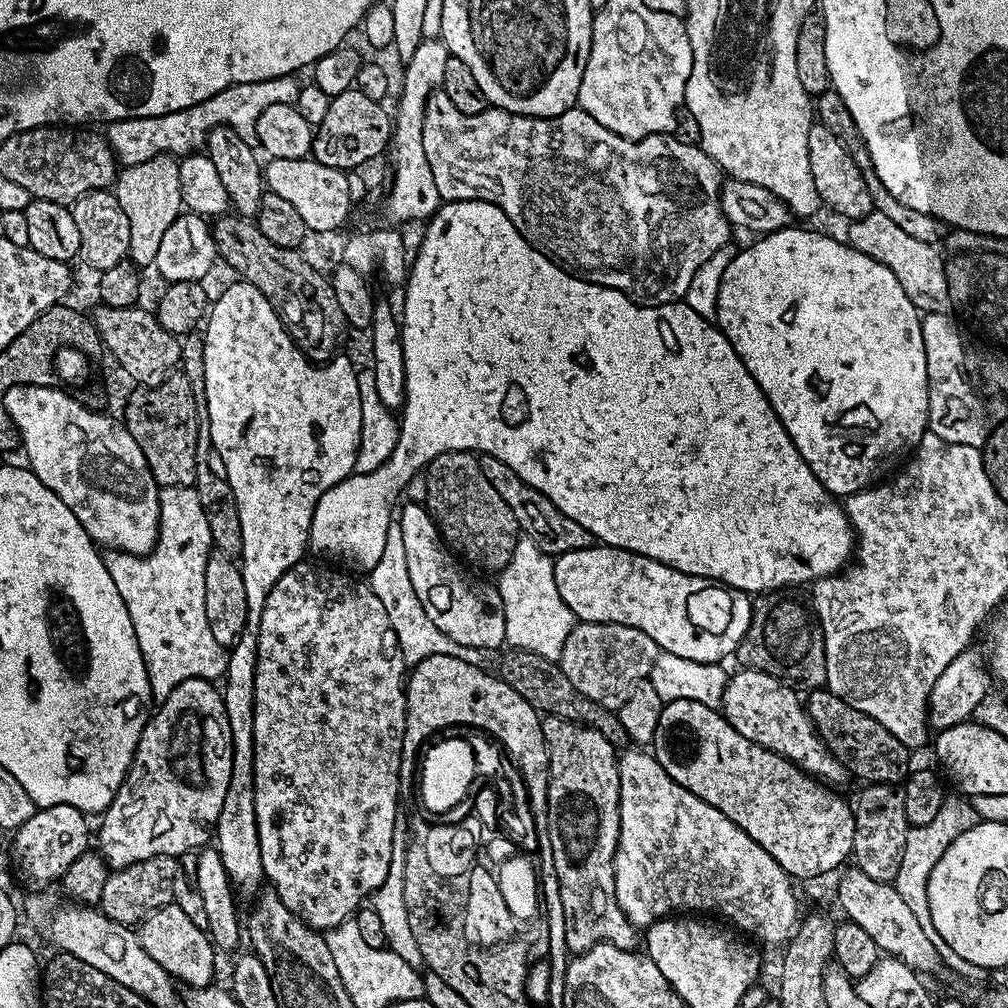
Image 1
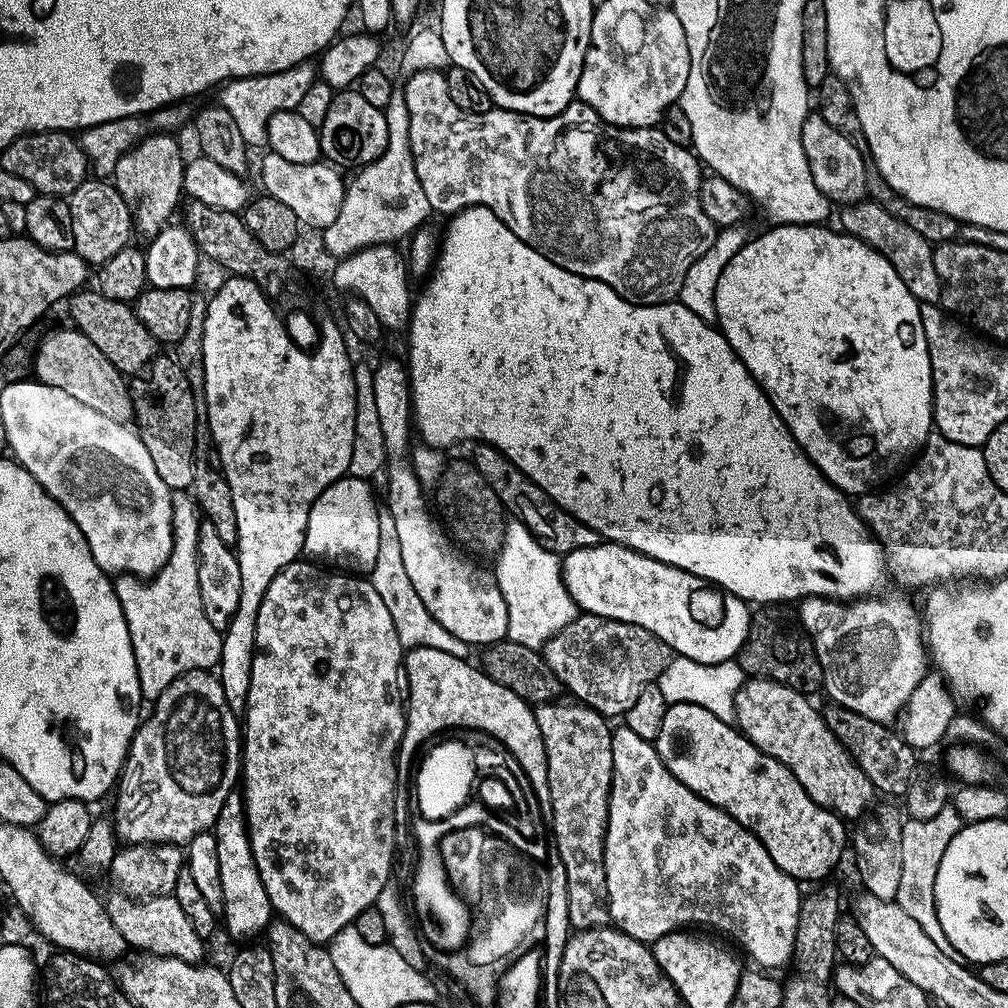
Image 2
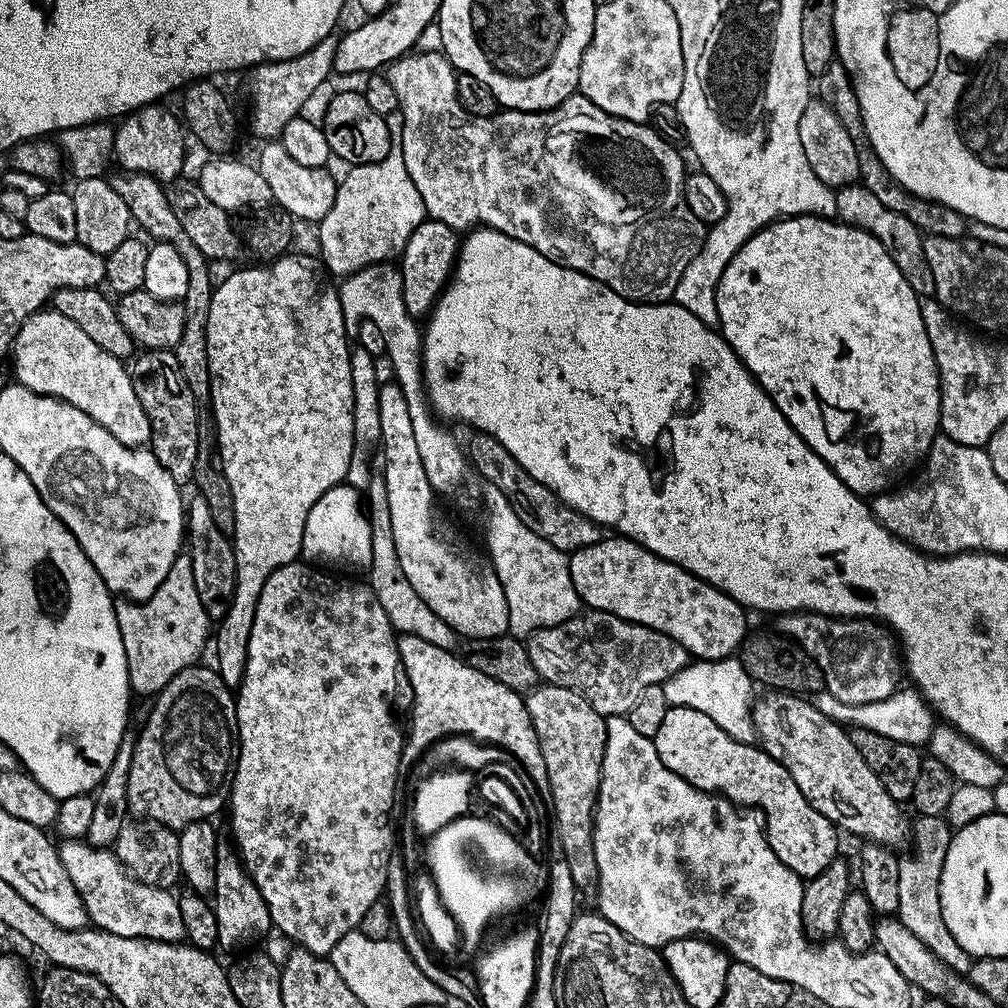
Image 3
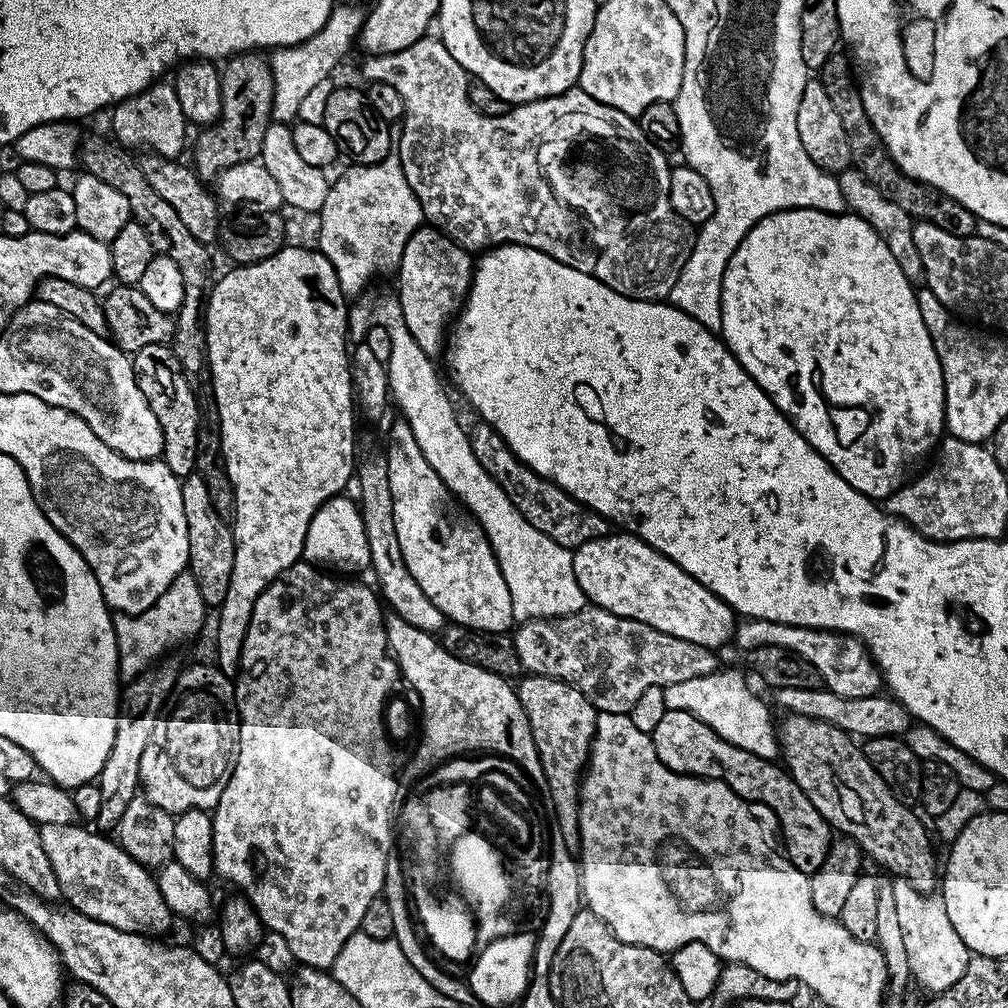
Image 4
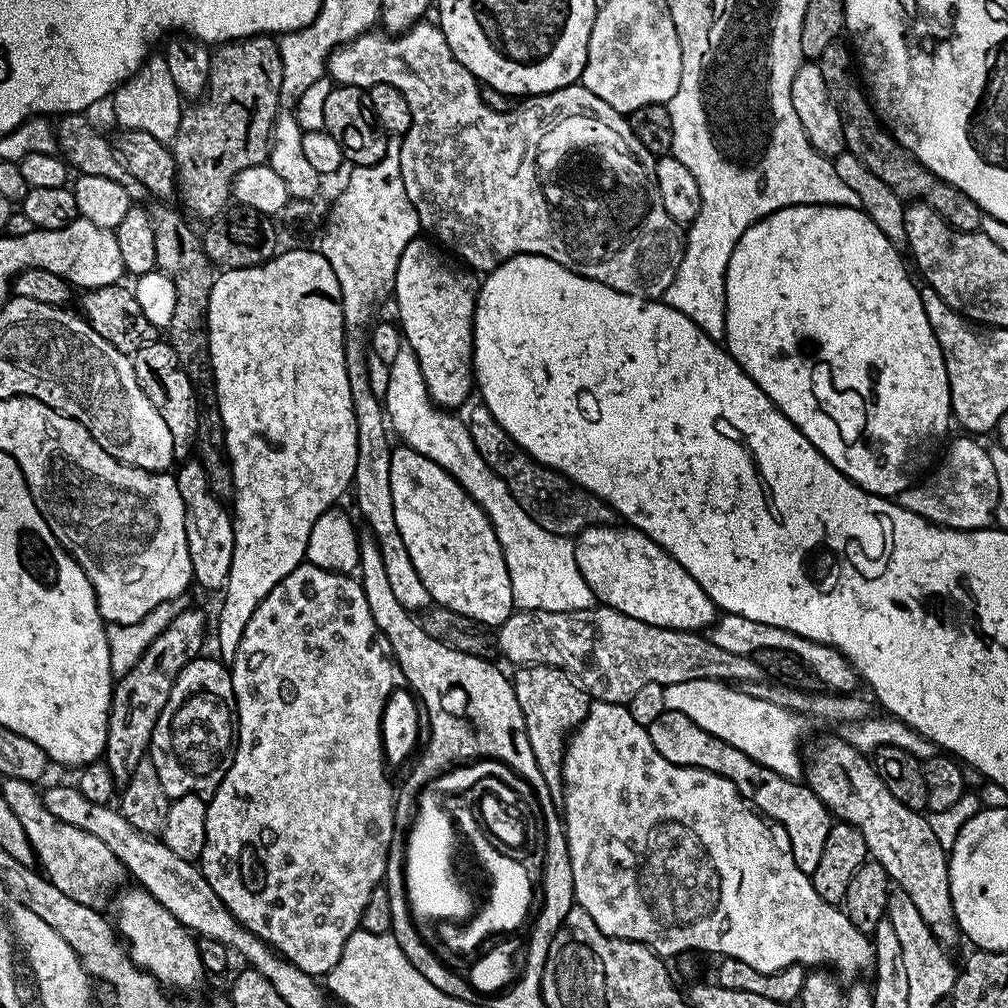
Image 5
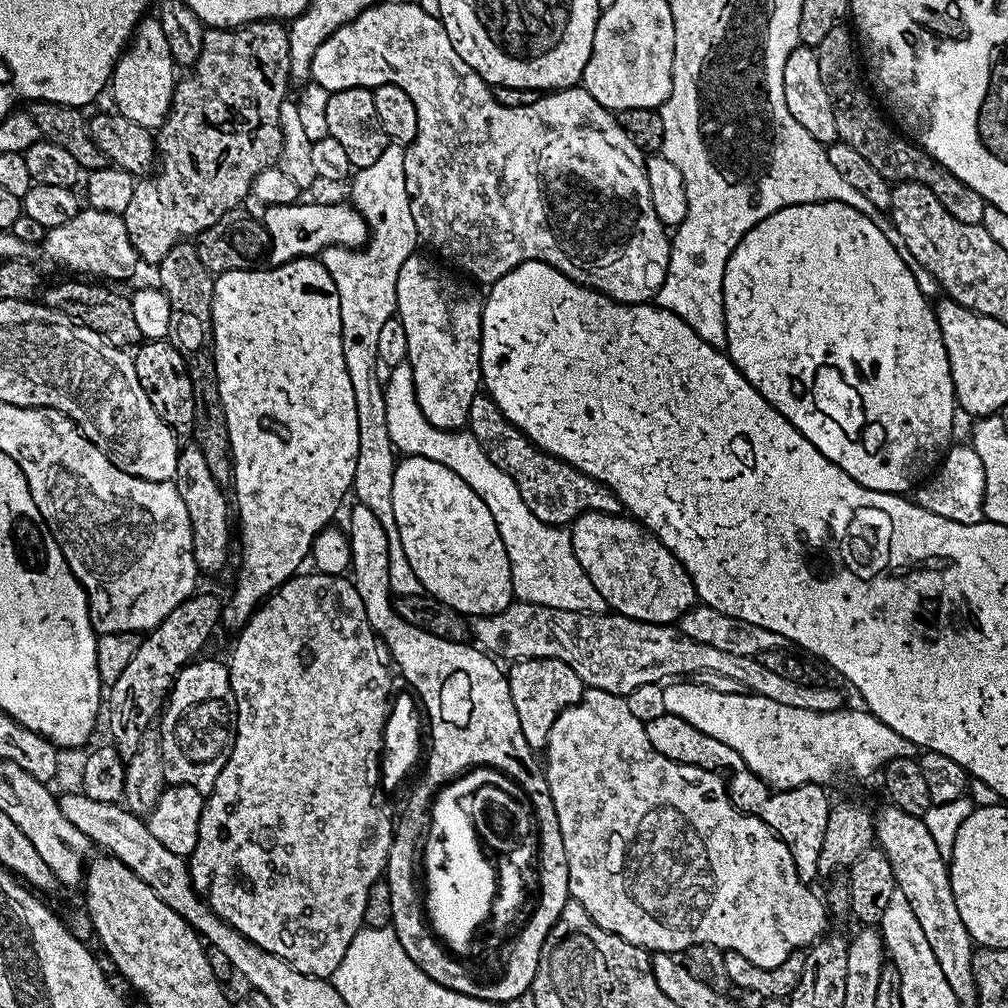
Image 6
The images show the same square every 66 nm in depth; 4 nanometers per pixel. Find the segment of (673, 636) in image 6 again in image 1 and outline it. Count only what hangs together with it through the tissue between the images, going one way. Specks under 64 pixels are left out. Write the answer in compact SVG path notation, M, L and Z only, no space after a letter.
M578 622L566 638L559 658L560 669L574 685L574 690L586 694L609 710L618 710L639 680L649 679L654 662L661 654L654 638L634 630L634 626L603 624L602 622Z

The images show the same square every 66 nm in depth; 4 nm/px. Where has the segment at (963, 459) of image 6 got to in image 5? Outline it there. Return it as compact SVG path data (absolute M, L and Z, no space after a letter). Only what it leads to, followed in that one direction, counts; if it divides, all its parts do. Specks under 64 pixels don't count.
M960 434L949 446L948 453L939 457L940 465L938 460L923 479L901 492L898 503L939 528L957 528L969 532L989 527L996 518L998 474L994 474L994 462L990 462L989 449L983 448L976 440L979 439Z

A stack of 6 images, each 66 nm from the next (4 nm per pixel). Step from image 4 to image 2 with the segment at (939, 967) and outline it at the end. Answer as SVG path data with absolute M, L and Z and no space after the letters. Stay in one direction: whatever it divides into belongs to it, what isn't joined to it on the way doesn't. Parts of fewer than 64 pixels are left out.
M949 806L938 810L934 818L905 819L902 826L902 878L898 881L895 901L902 906L902 910L906 910L906 914L910 914L910 918L914 918L914 922L918 922L918 926L922 926L922 930L926 930L930 942L934 942L934 946L947 953L952 952L952 947L946 934L942 934L942 922L938 922L938 910L934 902L934 878L938 874L942 854L946 854L946 846L954 842L954 834L958 834L965 823L958 810Z

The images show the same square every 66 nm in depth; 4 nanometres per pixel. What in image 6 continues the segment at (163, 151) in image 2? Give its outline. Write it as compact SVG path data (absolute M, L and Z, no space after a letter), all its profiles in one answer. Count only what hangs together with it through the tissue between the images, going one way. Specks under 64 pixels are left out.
M141 19L136 31L119 62L112 72L110 93L116 103L115 111L121 116L130 118L130 122L138 122L138 126L158 130L166 122L168 111L172 105L172 95L178 79L178 65L170 54L170 42L166 34L162 34L159 19Z

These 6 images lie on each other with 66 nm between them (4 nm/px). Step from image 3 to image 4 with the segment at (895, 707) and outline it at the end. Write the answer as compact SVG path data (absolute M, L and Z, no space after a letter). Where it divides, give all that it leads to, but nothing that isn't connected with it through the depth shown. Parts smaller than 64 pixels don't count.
M782 687L775 689L772 696L786 708L785 711L797 716L814 717L815 720L826 721L833 728L842 729L843 732L856 738L903 737L910 727L908 711L895 700L895 697L884 694L866 698L842 698L841 695L834 694L824 687L814 690Z

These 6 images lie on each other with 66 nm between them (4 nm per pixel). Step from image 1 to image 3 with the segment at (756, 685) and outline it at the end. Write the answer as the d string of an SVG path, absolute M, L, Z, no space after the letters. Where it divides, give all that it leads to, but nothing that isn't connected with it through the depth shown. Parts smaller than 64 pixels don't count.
M768 690L765 696L752 705L753 726L756 729L759 747L764 749L770 758L774 758L798 782L798 790L828 821L835 824L841 833L849 832L852 836L861 836L861 841L882 844L885 848L899 849L899 844L907 845L910 840L910 820L900 813L901 805L882 786L878 774L870 770L866 758L858 754L858 746L854 746L849 729L838 721L832 721L821 710L816 709L811 699L800 694Z

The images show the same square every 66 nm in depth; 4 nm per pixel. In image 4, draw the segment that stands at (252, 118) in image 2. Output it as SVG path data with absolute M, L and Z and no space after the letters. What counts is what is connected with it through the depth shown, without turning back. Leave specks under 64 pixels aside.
M337 3L330 18L318 34L306 38L301 44L289 48L277 48L271 53L272 77L274 78L274 98L272 99L272 120L291 125L299 117L302 101L313 86L329 79L332 71L340 64L340 59L348 52L351 44L357 43L360 27L364 24L365 13L351 8L348 4Z

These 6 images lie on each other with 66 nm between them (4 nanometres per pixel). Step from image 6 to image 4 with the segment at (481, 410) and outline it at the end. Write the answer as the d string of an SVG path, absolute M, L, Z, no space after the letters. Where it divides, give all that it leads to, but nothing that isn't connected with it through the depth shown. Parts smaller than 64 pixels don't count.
M476 422L470 428L472 437L472 449L474 458L482 462L482 470L494 478L506 490L510 502L534 526L534 530L542 530L546 538L554 538L562 547L569 550L581 548L586 542L597 540L609 535L610 521L602 514L590 510L582 502L578 502L566 490L562 490L553 480L547 480L544 476L539 476L530 466L526 466L510 450L510 446L489 424Z

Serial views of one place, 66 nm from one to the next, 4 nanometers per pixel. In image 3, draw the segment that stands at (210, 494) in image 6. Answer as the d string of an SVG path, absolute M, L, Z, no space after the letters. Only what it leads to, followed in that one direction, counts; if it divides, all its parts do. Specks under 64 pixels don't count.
M198 494L186 504L186 544L189 549L192 547L190 555L198 598L202 598L209 621L219 622L224 619L234 598L236 550L229 533L218 530L218 522L214 522L214 514L210 514L210 506L206 506L206 498Z

